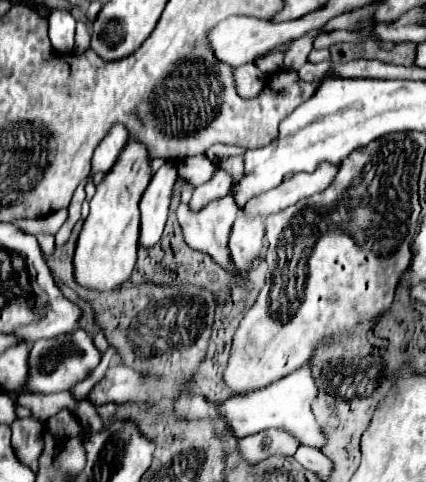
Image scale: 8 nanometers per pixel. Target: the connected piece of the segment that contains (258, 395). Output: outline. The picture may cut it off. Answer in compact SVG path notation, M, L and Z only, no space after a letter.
M304 365L298 371L286 375L284 379L264 389L258 389L246 395L236 395L226 401L210 401L208 397L198 395L198 393L180 393L172 403L172 415L178 421L208 419L212 423L216 421L216 417L220 417L226 423L226 427L234 433L234 437L244 437L244 435L252 435L252 433L266 431L266 429L286 429L294 437L298 437L300 443L320 449L324 445L324 435L312 413L312 403L316 397L318 397L316 377L312 373L312 367Z

